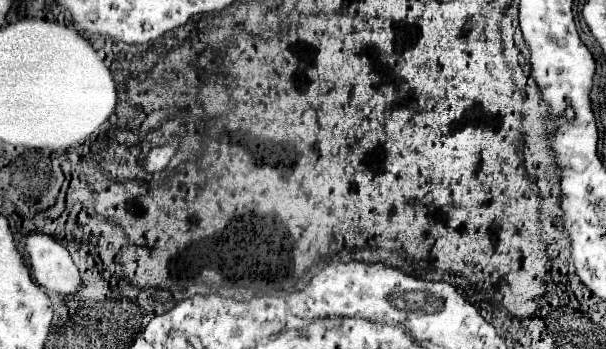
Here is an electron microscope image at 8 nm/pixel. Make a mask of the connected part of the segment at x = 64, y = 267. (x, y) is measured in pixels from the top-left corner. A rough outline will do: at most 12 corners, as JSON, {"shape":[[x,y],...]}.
{"shape":[[50,236],[26,238],[34,280],[72,296],[82,278],[68,250]]}

